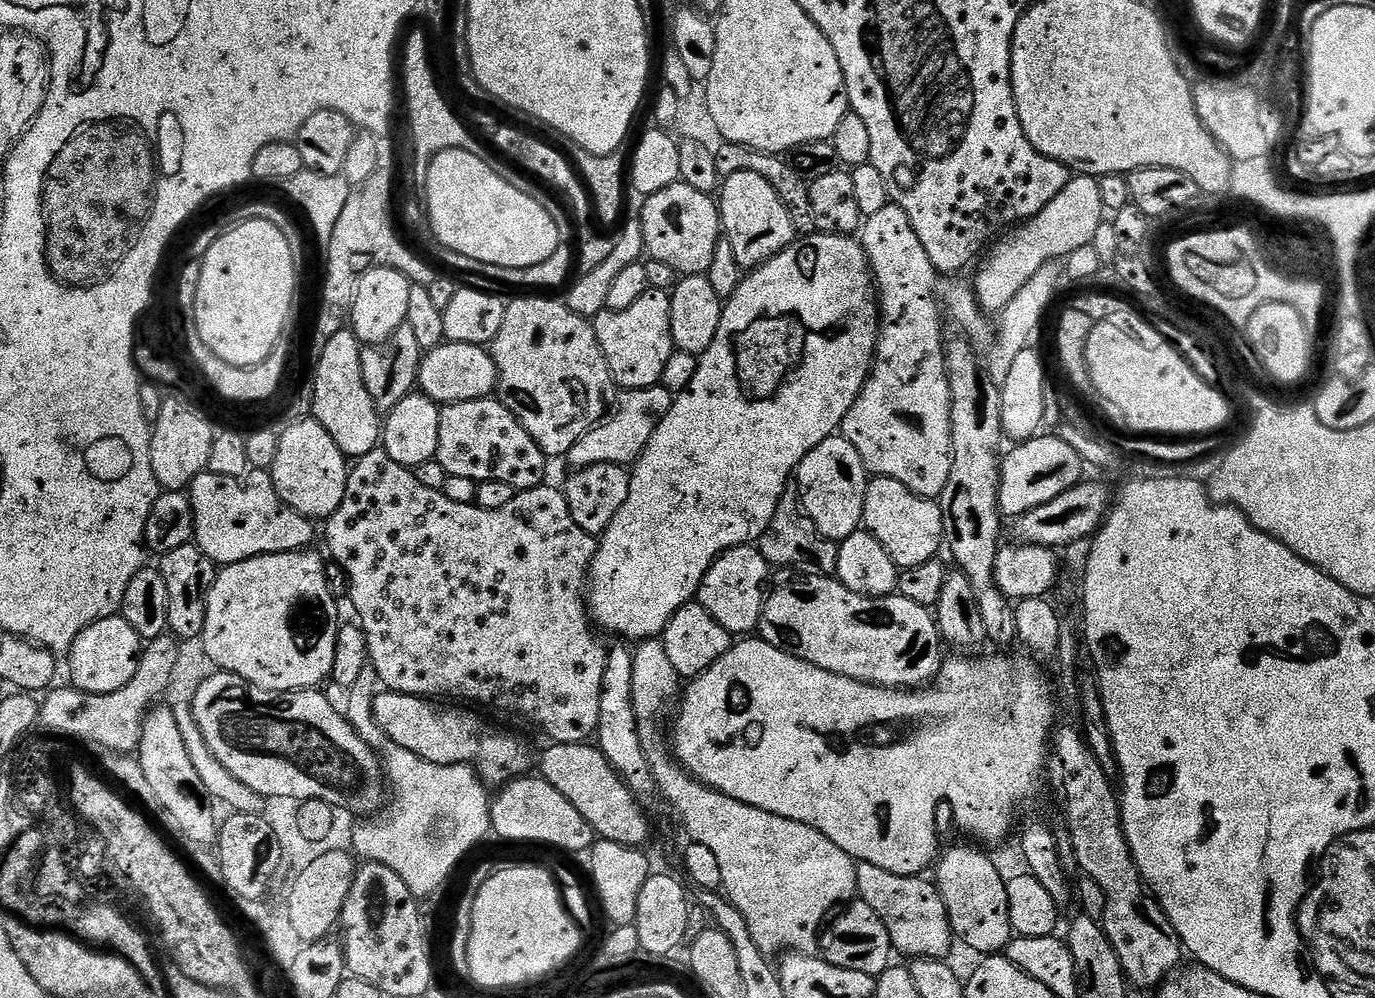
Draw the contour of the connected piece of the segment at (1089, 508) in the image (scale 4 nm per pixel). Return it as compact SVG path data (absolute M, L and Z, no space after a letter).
M1088 483L1075 484L1066 490L1066 494L1058 494L1058 498L1015 517L1013 524L1016 525L1012 528L1013 534L1017 536L1015 539L1021 544L1041 544L1043 548L1061 550L1067 544L1095 537L1114 503L1114 496L1108 493L1106 485Z

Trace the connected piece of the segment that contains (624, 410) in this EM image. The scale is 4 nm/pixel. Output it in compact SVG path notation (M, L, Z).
M659 383L649 388L629 388L619 394L620 401L617 402L612 417L610 412L607 419L591 428L586 434L582 434L582 438L578 438L578 442L570 446L566 460L567 463L573 464L571 466L573 469L579 470L599 464L635 465L642 450L646 450L646 442L654 438L654 430L658 430L658 422L666 418L674 399L674 393L666 390Z

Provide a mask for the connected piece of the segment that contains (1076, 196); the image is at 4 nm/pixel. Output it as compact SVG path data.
M1073 175L1062 194L1058 194L1058 198L1050 202L1050 206L1043 208L1040 215L1031 216L1029 220L1011 229L1013 240L1008 234L1001 235L1000 244L993 243L987 249L983 257L984 265L976 276L976 284L974 283L976 301L985 313L1003 312L1006 305L1016 297L1018 290L1022 290L1026 282L1030 282L1030 278L1034 278L1034 274L1044 268L1045 261L1063 261L1079 247L1091 245L1098 226L1105 223L1105 220L1106 209L1102 202L1099 179L1095 176Z

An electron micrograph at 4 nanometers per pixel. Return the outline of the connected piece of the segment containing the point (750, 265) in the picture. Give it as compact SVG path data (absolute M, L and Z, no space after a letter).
M743 172L723 177L718 189L722 236L731 243L741 270L761 268L798 239L788 208L774 187L759 174Z

